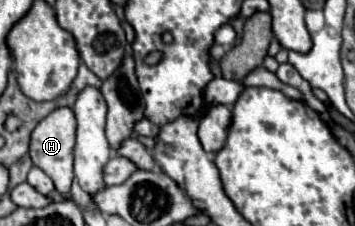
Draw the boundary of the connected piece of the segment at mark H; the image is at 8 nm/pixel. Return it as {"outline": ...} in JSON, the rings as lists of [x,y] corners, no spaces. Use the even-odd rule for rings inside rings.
{"outline":[[[61,107],[47,115],[33,131],[31,135],[31,149],[29,155],[33,163],[45,171],[53,183],[55,189],[65,197],[71,199],[71,183],[73,183],[73,145],[75,145],[75,115],[69,107]]]}

